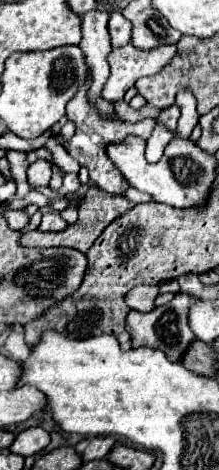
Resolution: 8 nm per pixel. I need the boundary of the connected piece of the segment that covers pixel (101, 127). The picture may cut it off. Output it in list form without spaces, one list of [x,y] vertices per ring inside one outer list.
[[[88,70],[88,80],[86,84],[82,86],[82,90],[78,90],[78,94],[68,102],[66,106],[66,114],[68,114],[68,120],[74,122],[76,126],[76,132],[74,136],[66,142],[66,152],[80,162],[80,166],[86,166],[88,172],[90,172],[90,180],[86,186],[80,186],[78,190],[73,193],[69,193],[61,198],[73,197],[74,200],[78,200],[79,204],[86,198],[86,190],[92,186],[96,186],[98,190],[104,190],[112,196],[124,196],[124,192],[130,188],[130,184],[126,182],[126,178],[118,172],[118,168],[114,166],[114,162],[108,158],[106,154],[106,148],[110,144],[118,144],[118,142],[124,142],[126,136],[140,136],[142,140],[148,140],[150,138],[152,131],[156,126],[155,119],[145,119],[142,122],[136,122],[136,124],[128,124],[128,122],[120,122],[116,118],[106,118],[98,112],[98,108],[94,104],[90,104],[88,100],[88,88],[90,88],[90,82],[92,82],[92,74]]]

